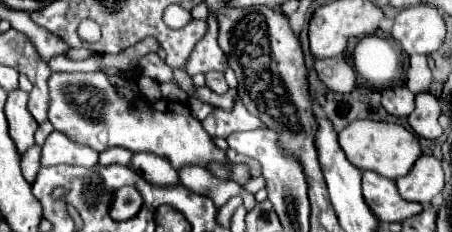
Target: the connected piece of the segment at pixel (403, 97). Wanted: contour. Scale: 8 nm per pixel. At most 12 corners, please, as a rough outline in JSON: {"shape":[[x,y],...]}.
{"shape":[[405,84],[385,88],[383,108],[393,116],[413,112],[413,94]]}

